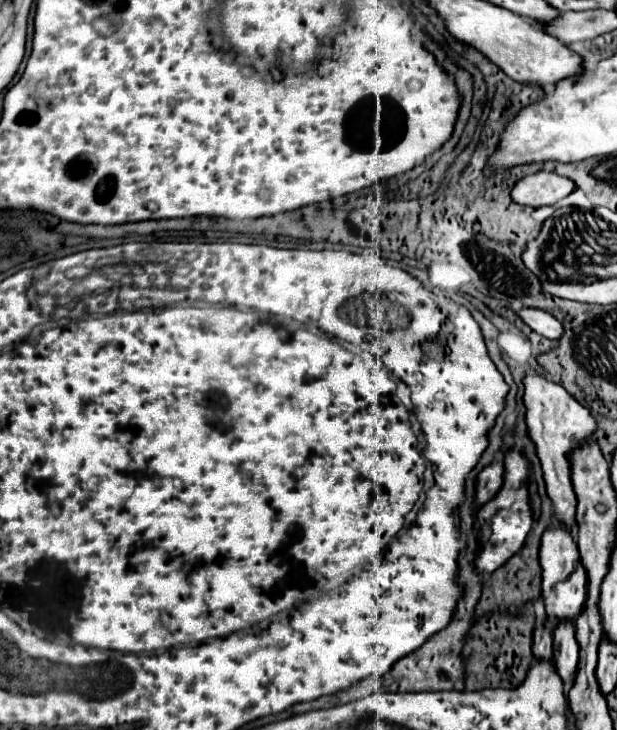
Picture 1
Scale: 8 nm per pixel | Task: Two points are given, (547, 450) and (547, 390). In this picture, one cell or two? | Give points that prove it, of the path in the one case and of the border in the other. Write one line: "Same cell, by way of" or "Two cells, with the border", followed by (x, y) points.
Same cell, by way of (552, 420)

